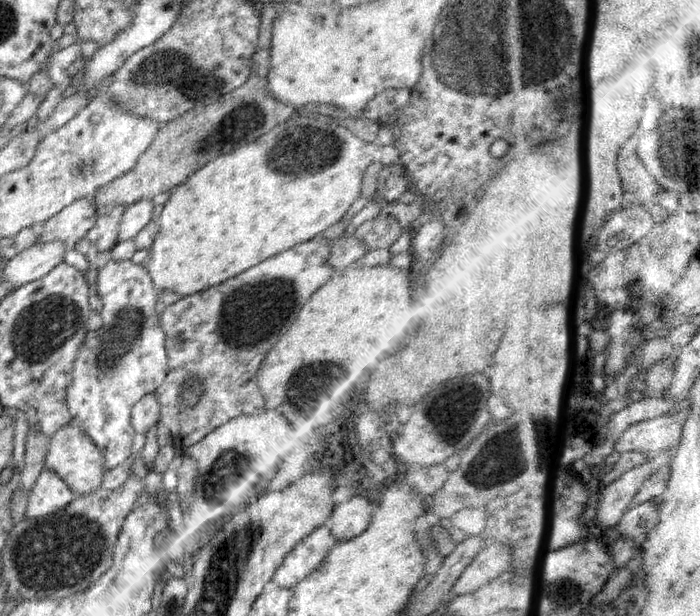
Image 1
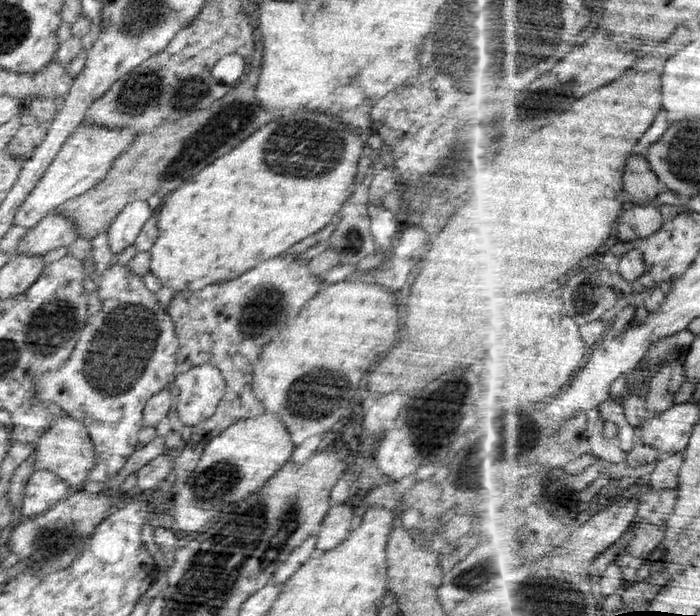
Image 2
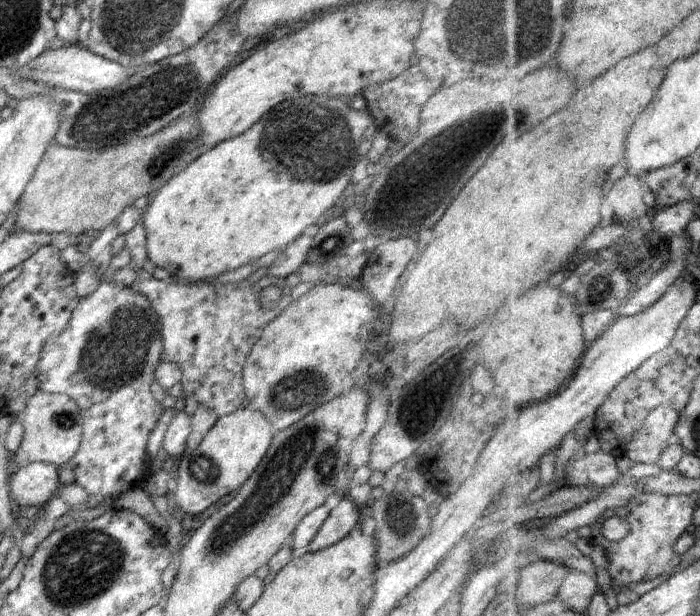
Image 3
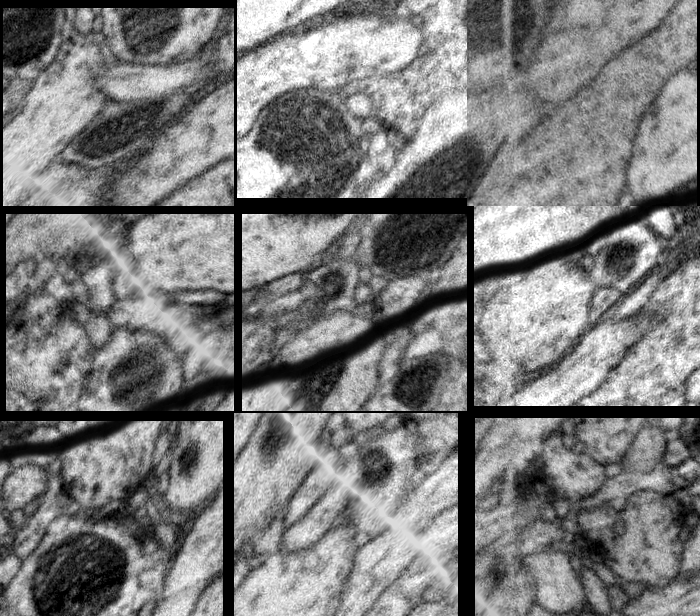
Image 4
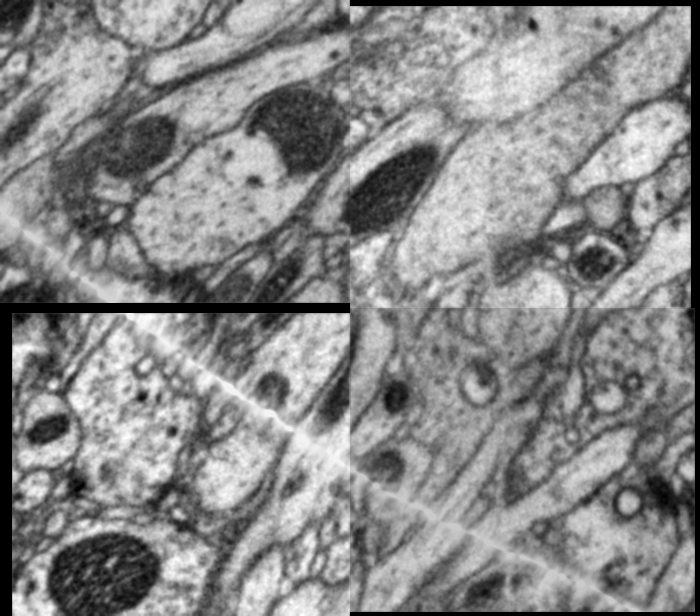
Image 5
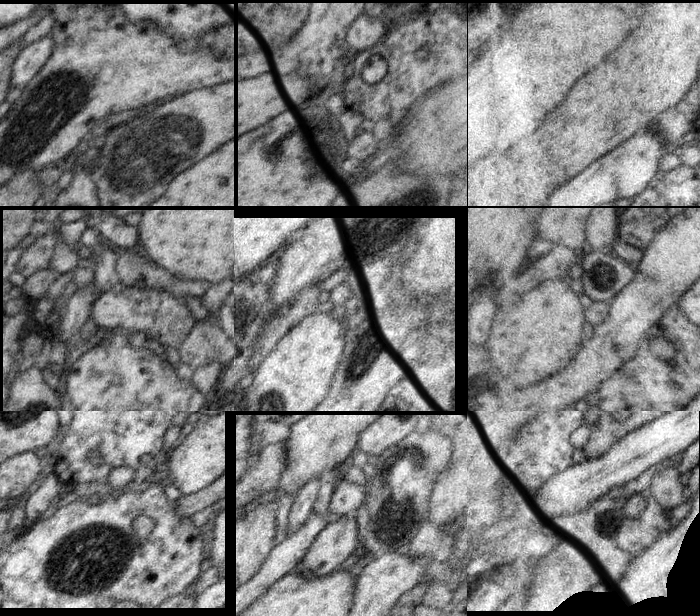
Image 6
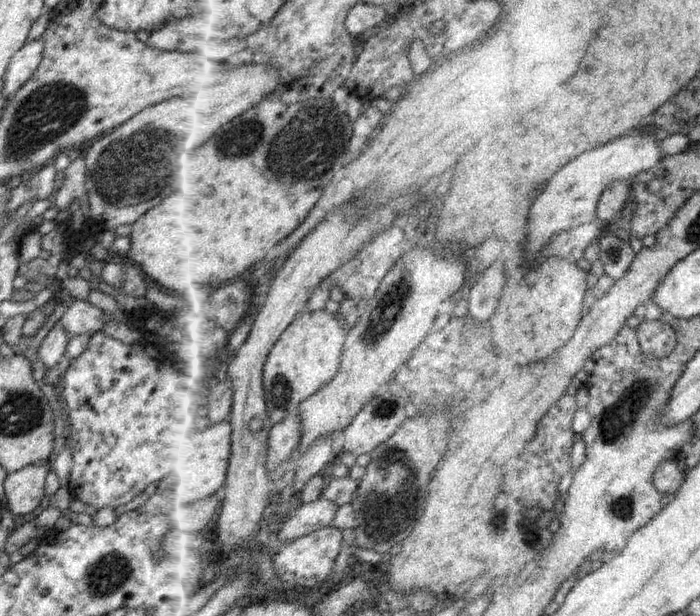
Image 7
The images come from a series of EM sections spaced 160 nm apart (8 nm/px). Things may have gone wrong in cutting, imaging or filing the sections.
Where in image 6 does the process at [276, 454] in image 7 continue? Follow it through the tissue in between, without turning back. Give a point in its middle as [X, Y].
[265, 471]

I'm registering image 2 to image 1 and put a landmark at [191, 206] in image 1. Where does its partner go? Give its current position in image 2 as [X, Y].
[193, 204]

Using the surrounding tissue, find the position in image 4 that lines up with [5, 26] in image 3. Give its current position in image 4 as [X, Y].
[25, 29]

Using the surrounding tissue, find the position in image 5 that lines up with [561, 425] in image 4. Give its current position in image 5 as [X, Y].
[559, 416]

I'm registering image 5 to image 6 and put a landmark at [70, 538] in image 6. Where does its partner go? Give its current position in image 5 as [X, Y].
[87, 554]

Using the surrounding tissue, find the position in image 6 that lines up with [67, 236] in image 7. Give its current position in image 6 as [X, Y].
[73, 228]

